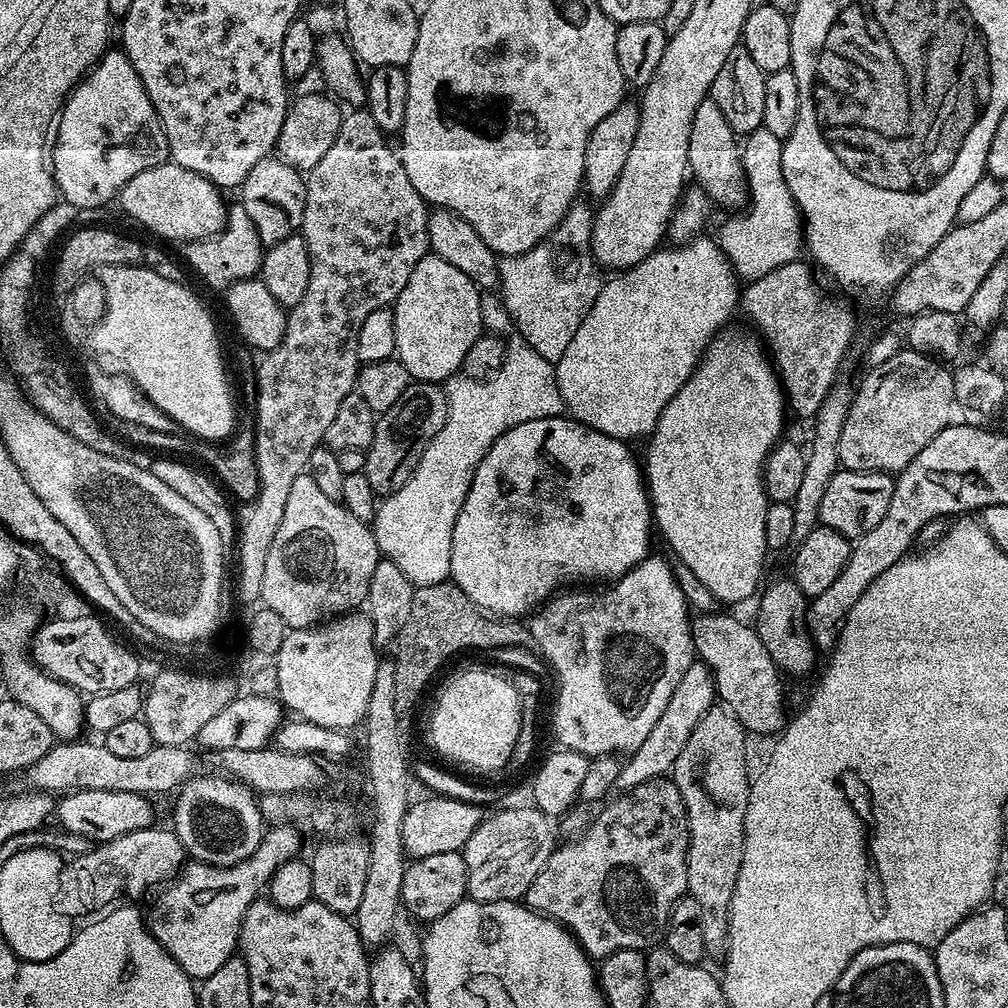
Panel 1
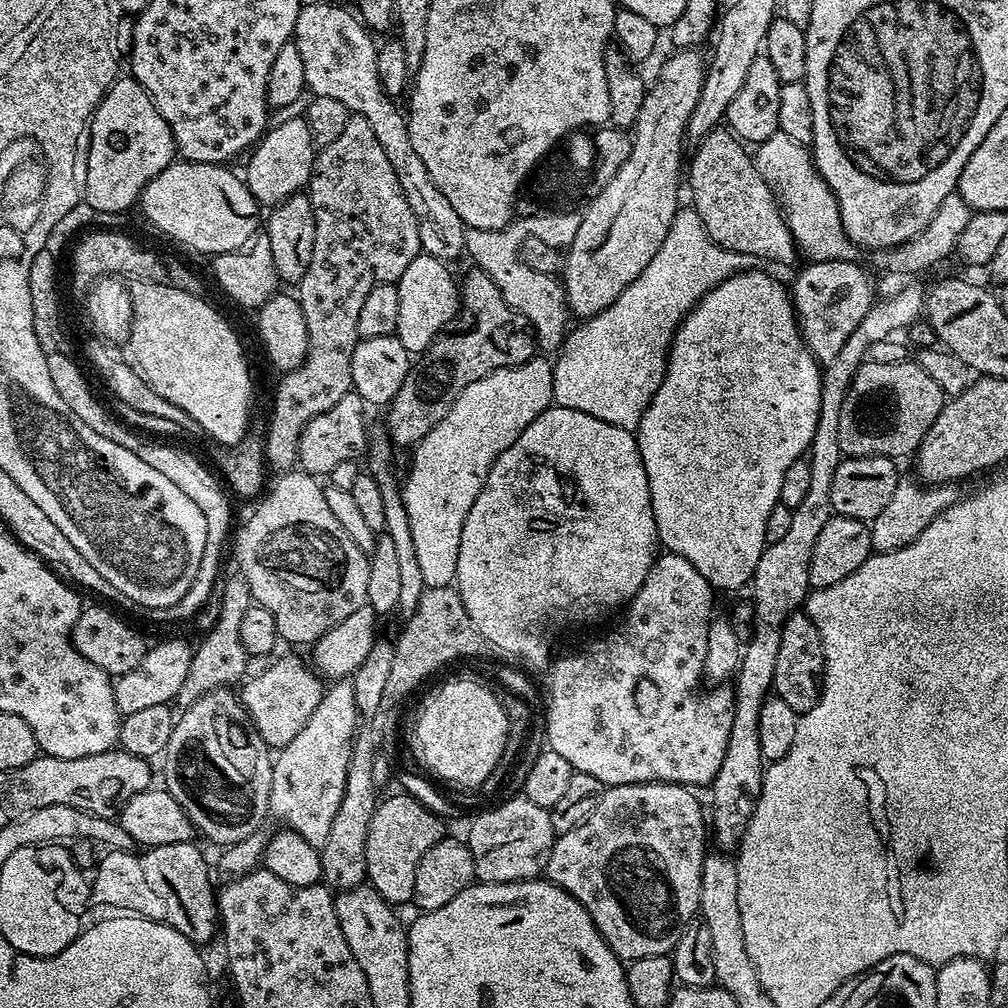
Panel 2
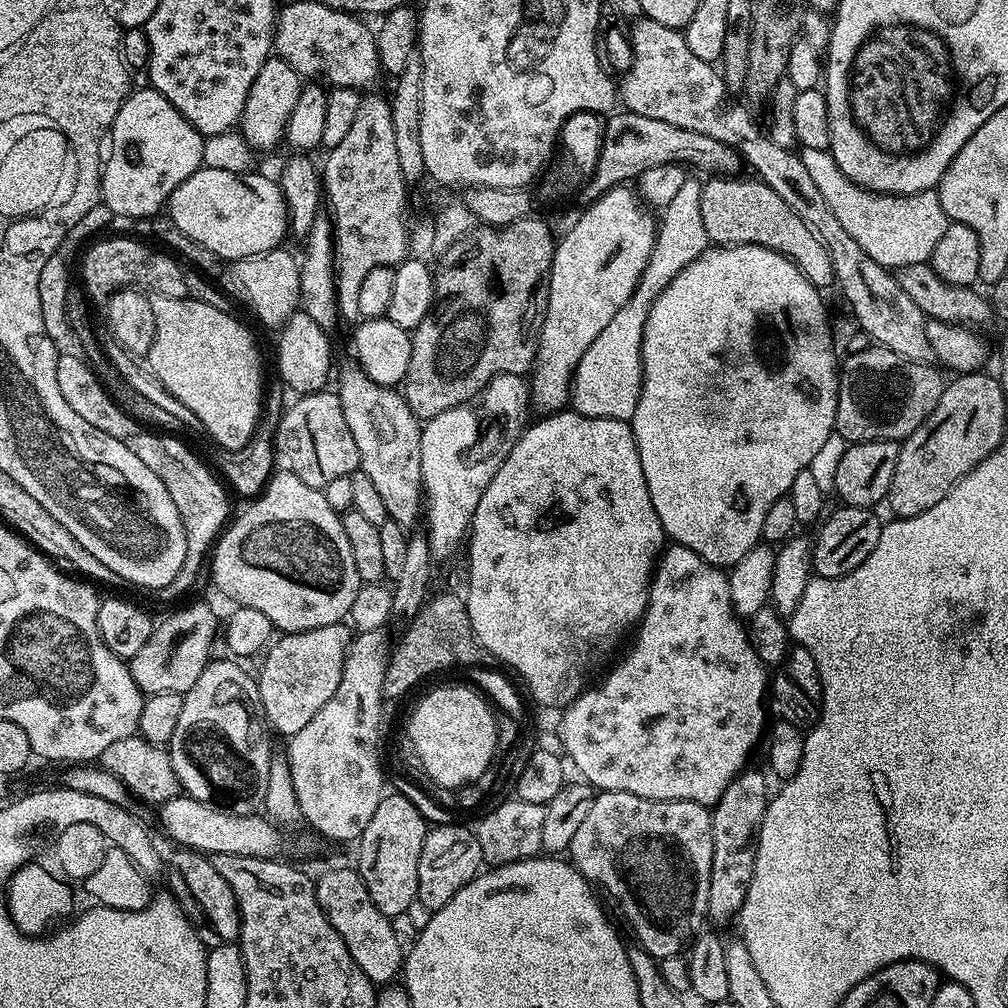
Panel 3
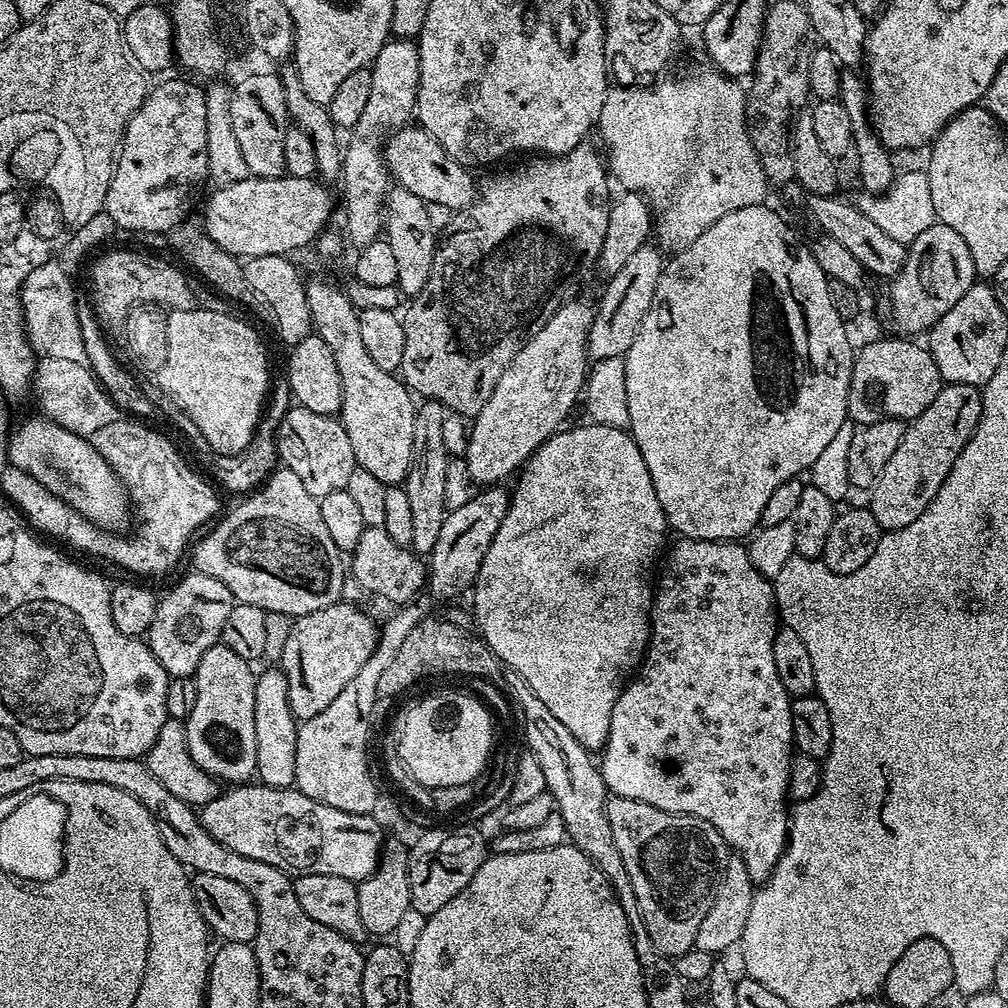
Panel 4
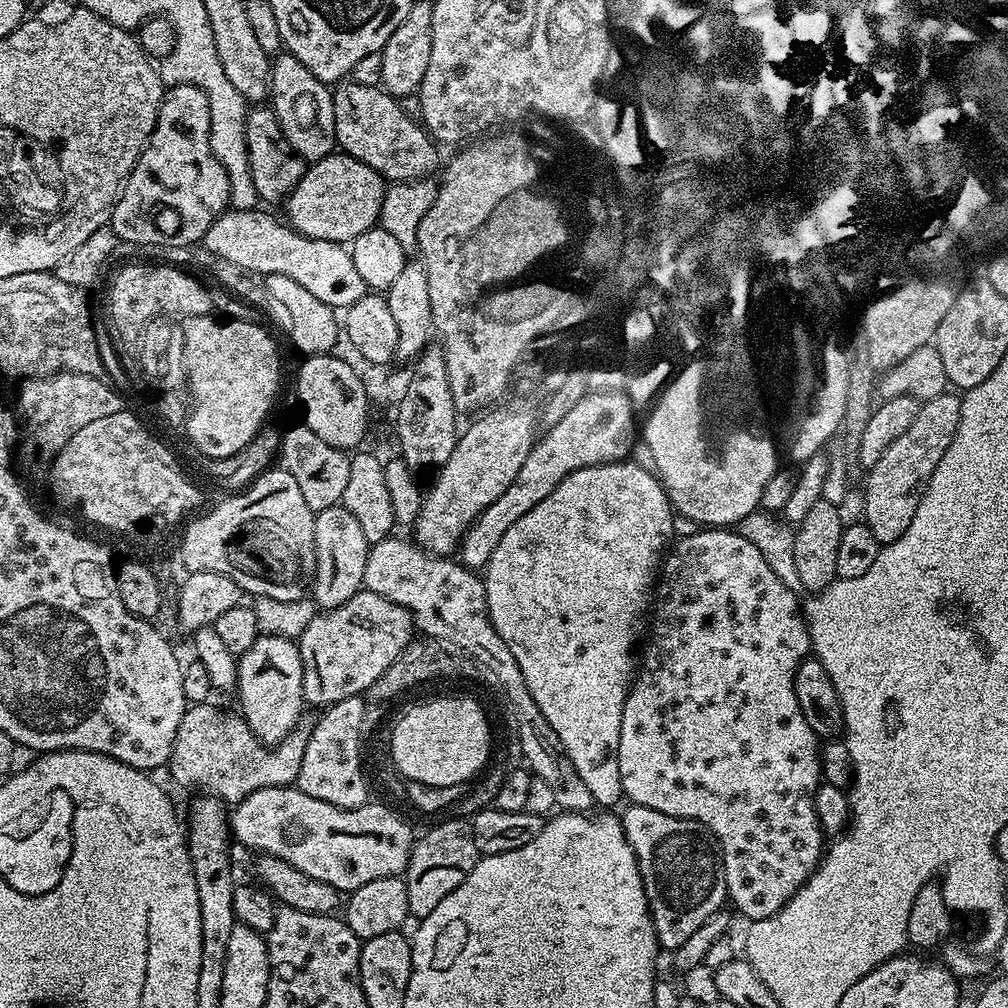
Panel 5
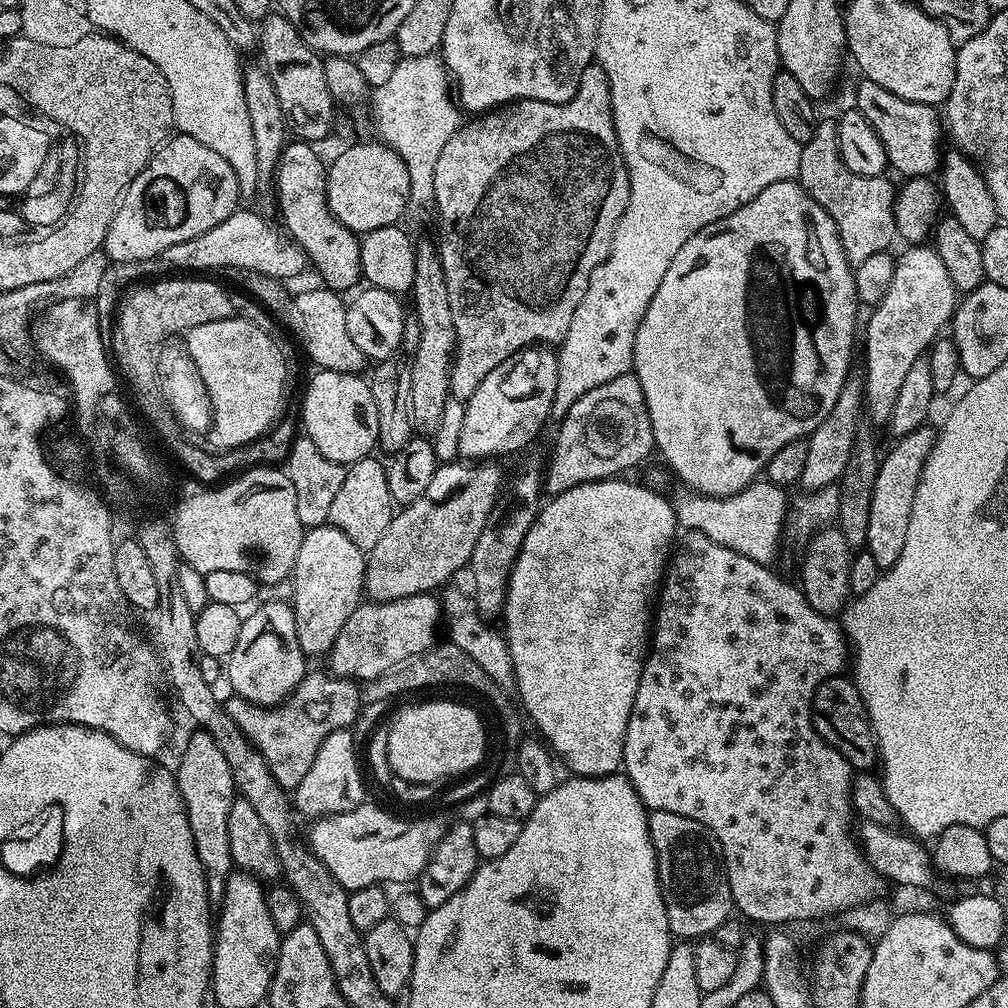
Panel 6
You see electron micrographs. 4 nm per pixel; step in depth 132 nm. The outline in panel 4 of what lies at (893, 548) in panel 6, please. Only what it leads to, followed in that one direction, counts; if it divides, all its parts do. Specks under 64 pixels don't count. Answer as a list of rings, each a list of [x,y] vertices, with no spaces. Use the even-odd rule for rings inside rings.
[[[945,383],[930,406],[905,427],[902,442],[870,490],[872,496],[868,507],[881,531],[904,529],[924,513],[926,506],[941,489],[958,454],[974,434],[978,418],[982,418],[980,393],[981,389],[974,384]]]

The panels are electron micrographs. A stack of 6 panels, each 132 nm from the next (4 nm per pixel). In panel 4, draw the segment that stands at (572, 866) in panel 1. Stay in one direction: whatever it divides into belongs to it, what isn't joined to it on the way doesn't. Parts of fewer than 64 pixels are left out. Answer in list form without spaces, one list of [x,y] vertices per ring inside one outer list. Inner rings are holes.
[[[621,796],[609,799],[608,821],[654,946],[673,958],[686,954],[696,946],[698,926],[702,926],[702,918],[714,902],[724,864],[730,859],[722,834],[697,816],[658,810],[658,806]]]

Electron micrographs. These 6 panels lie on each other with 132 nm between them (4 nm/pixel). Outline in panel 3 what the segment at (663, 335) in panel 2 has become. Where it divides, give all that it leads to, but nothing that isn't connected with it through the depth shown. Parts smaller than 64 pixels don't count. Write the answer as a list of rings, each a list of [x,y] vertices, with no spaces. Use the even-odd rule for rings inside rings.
[[[690,178],[686,182],[682,182],[682,187],[679,188],[678,195],[671,200],[670,206],[666,206],[659,213],[659,227],[656,230],[654,250],[648,260],[646,270],[640,276],[640,285],[636,287],[636,292],[631,295],[631,300],[626,302],[626,306],[622,306],[622,309],[618,310],[613,321],[590,344],[590,348],[586,350],[582,360],[576,367],[570,393],[570,404],[573,411],[586,417],[610,417],[612,420],[622,421],[632,418],[641,394],[641,378],[643,376],[641,370],[641,340],[651,304],[656,300],[659,292],[666,290],[666,286],[682,269],[690,266],[690,262],[694,262],[694,258],[698,258],[710,247],[706,226],[702,226],[701,187],[701,181],[696,181],[696,178]]]

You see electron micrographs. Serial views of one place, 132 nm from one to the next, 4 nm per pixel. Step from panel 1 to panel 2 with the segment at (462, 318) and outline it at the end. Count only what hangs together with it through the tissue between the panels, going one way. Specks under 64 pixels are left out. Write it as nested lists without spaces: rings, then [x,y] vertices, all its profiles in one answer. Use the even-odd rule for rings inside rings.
[[[421,254],[402,270],[395,286],[398,290],[398,326],[396,336],[410,354],[422,354],[441,335],[440,332],[461,311],[461,289],[458,280],[448,273],[445,261]]]

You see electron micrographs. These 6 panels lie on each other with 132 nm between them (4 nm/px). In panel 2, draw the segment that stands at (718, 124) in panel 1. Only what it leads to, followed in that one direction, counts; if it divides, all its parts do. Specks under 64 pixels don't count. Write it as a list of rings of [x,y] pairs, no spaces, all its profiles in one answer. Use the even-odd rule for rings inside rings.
[[[714,130],[691,153],[692,165],[686,168],[686,184],[692,187],[691,207],[696,209],[698,218],[702,218],[702,226],[706,226],[706,234],[719,248],[725,248],[738,254],[760,260],[773,260],[776,264],[792,264],[798,257],[796,240],[792,231],[784,221],[772,187],[765,182],[762,174],[758,174],[755,159],[750,155],[749,149],[731,131]]]

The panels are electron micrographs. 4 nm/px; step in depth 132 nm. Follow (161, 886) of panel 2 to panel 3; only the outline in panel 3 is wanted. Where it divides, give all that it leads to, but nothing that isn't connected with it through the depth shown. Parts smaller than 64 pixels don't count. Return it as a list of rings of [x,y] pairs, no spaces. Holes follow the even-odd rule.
[[[179,849],[176,851],[177,853],[171,858],[170,864],[166,866],[166,872],[168,868],[168,884],[170,886],[169,891],[171,895],[176,897],[176,900],[179,901],[180,907],[183,911],[187,914],[188,919],[191,923],[195,926],[196,932],[199,935],[201,941],[203,941],[205,947],[216,947],[218,945],[230,944],[235,943],[240,937],[240,926],[241,926],[241,918],[240,918],[240,910],[237,908],[237,899],[234,898],[234,892],[230,890],[229,883],[226,882],[224,878],[220,874],[218,874],[218,870],[214,869],[214,866],[211,862],[211,859],[204,855],[201,852],[195,852],[192,849]]]

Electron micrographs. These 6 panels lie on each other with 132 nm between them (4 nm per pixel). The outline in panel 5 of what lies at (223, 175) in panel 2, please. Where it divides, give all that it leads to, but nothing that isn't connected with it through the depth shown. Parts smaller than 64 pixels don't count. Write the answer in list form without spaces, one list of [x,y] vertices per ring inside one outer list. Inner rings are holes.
[[[333,154],[309,163],[305,167],[304,177],[298,182],[298,186],[294,186],[294,190],[286,198],[286,205],[288,204],[286,220],[304,236],[350,242],[354,238],[358,238],[358,234],[377,227],[385,189],[385,179],[366,163],[345,154]]]

